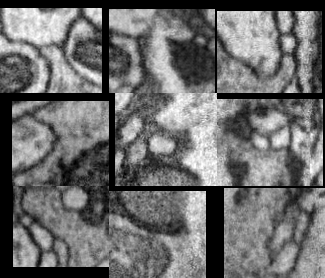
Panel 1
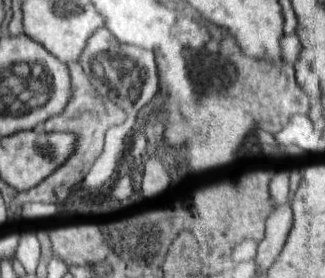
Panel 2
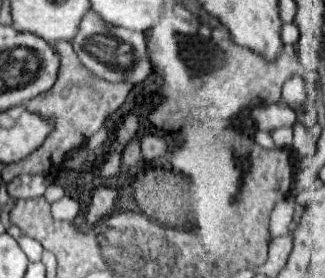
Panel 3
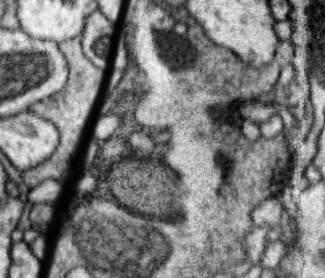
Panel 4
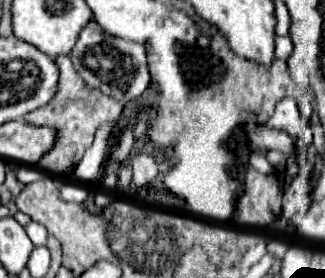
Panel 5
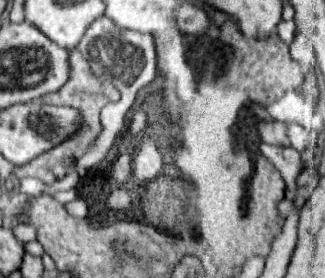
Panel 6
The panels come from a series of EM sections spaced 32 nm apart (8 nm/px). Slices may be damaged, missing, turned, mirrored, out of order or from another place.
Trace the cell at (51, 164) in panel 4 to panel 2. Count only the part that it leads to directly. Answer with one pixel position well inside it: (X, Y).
(89, 117)

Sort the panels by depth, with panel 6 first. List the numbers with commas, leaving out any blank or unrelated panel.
6, 2, 5, 3, 1, 4

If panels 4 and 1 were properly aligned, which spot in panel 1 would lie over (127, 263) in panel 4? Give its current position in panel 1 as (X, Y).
(133, 271)

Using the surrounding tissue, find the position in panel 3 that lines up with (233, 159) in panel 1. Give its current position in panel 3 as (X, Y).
(235, 153)

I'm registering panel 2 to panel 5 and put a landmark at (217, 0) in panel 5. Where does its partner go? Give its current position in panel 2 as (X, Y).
(223, 4)

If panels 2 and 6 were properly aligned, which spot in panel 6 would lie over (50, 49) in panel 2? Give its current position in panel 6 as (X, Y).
(47, 35)

